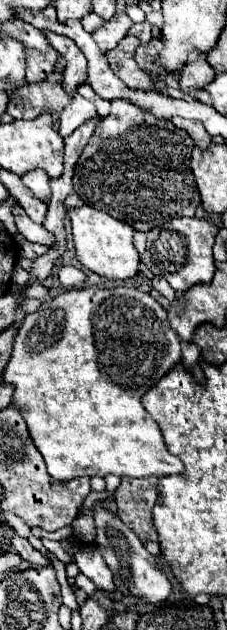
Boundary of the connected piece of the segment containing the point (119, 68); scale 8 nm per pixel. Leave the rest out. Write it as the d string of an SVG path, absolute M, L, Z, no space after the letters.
M127 36L123 38L113 50L107 52L109 58L109 66L111 70L117 74L117 78L121 78L127 86L133 88L151 88L151 78L137 66L135 62L135 50L141 42L135 36Z

